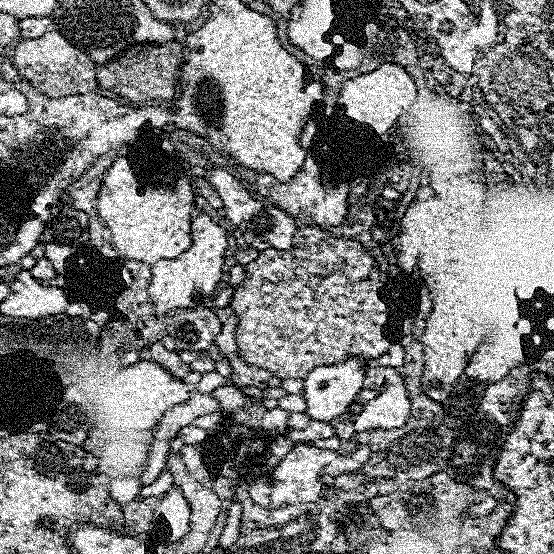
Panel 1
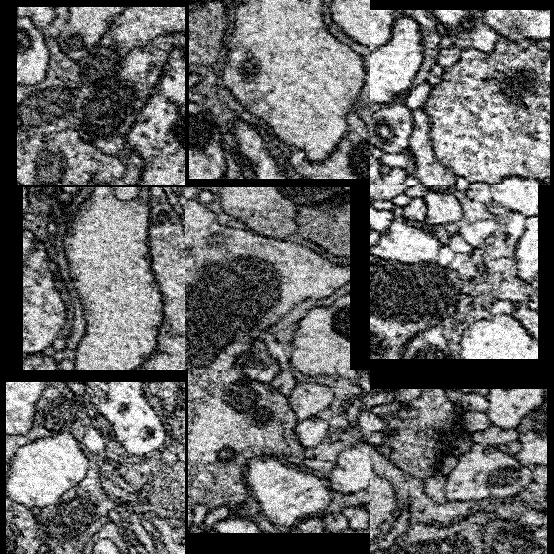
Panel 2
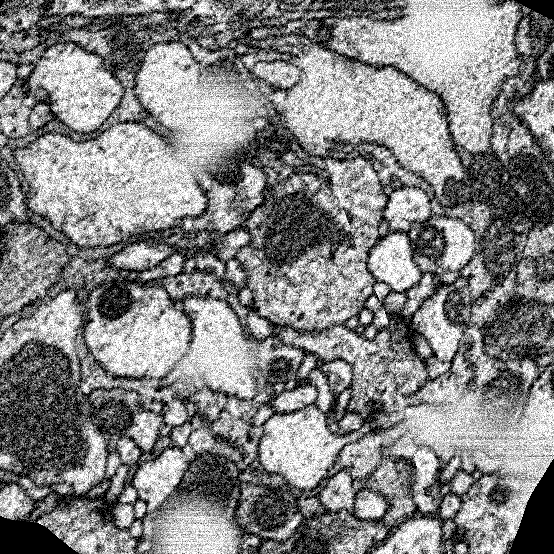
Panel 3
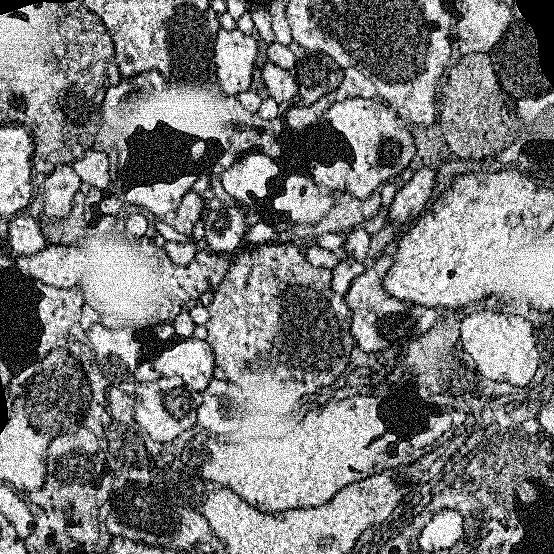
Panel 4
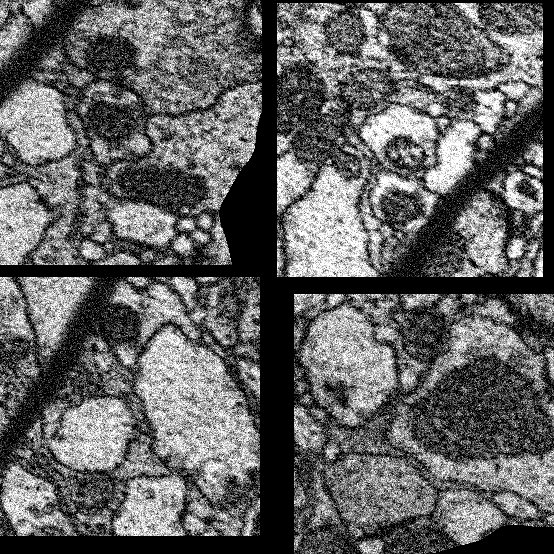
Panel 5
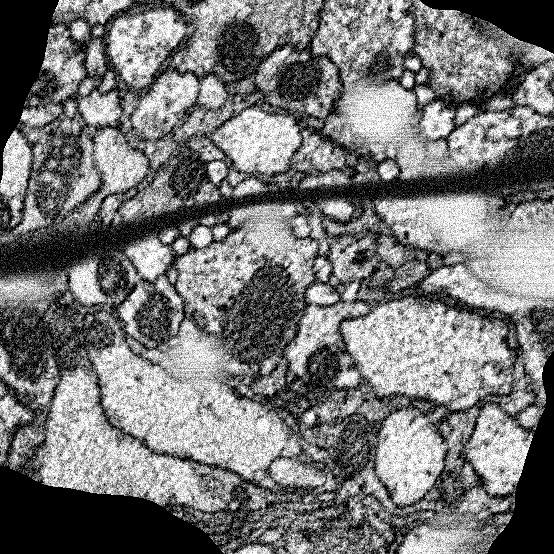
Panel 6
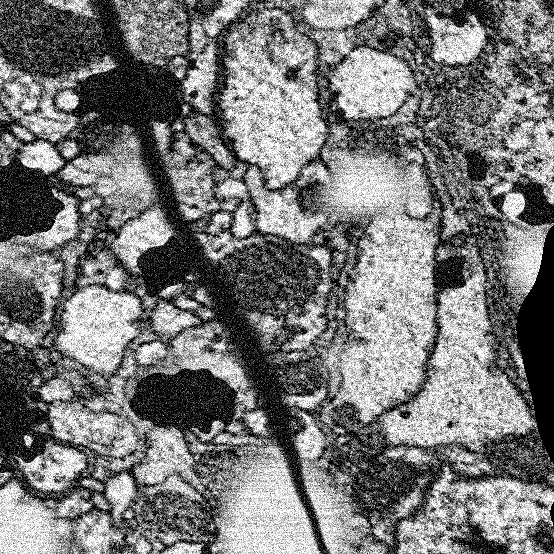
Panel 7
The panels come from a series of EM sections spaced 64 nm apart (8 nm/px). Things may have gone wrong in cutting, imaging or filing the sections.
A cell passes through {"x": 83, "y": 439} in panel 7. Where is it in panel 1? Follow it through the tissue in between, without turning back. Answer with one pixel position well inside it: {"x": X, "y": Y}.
{"x": 125, "y": 490}

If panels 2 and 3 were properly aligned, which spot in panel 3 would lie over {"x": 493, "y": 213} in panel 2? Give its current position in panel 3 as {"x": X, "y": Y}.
{"x": 170, "y": 386}

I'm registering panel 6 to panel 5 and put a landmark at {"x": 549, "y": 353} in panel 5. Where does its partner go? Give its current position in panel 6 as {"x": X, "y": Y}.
{"x": 521, "y": 96}

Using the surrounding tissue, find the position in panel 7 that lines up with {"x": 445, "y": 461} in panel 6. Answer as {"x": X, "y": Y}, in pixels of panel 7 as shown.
{"x": 367, "y": 53}

